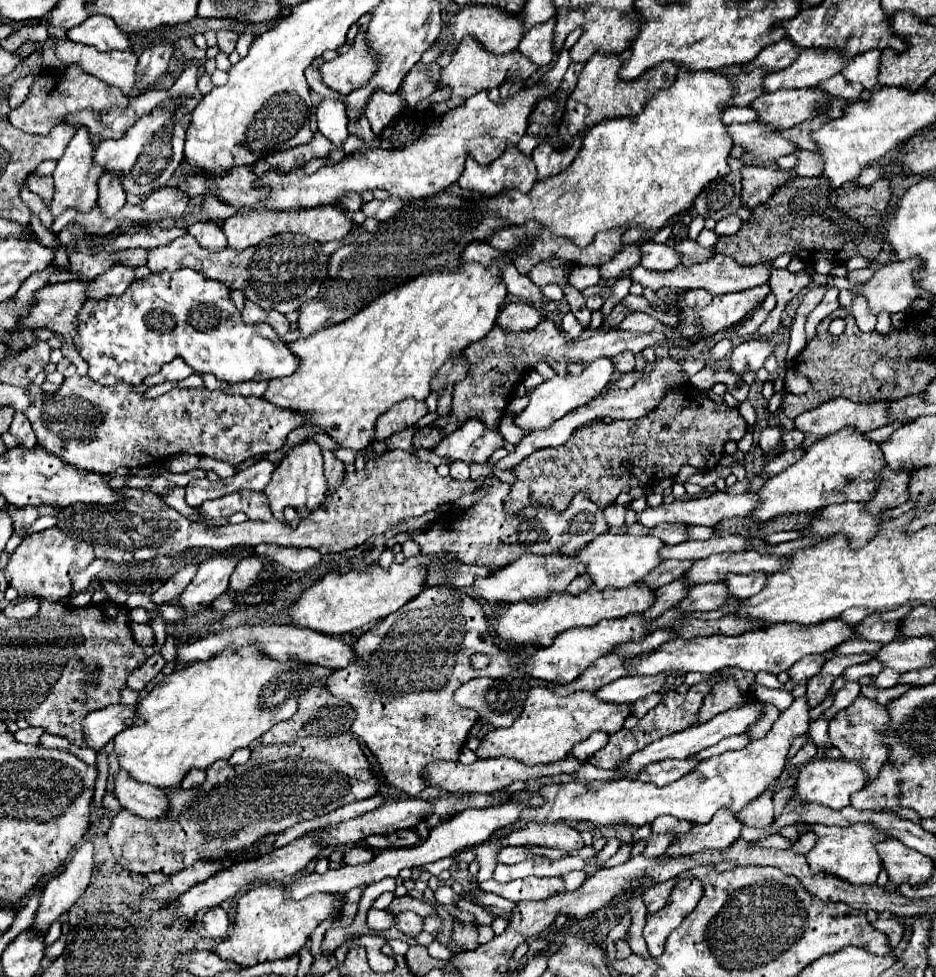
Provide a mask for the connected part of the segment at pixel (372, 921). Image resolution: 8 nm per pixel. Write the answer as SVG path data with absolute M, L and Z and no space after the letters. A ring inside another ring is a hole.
M378 909L368 911L368 925L372 931L386 931L390 929L390 923L394 923L394 915L390 915L388 911L378 911Z

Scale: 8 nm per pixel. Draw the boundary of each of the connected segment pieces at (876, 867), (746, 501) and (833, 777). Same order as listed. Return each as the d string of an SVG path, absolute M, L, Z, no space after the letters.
M854 823L850 827L812 825L808 830L814 831L818 835L818 843L816 847L806 855L808 857L808 865L814 873L824 871L828 875L836 875L842 877L844 881L852 883L852 885L862 885L862 883L876 883L878 873L882 871L882 861L880 855L876 851L876 845L880 841L892 839L890 835L882 835L878 829L874 829L876 825L870 823Z
M716 491L712 495L702 495L696 499L684 499L684 501L674 501L670 505L662 503L658 507L646 507L644 511L636 513L636 521L648 529L656 527L658 523L690 523L690 525L706 525L706 527L714 527L718 525L722 519L728 517L746 517L752 515L756 509L760 507L760 497L758 493L740 493L740 495L732 495L732 493L724 493L724 491Z
M812 759L808 761L802 769L800 769L800 777L798 777L798 783L796 783L796 795L794 799L788 803L788 807L796 807L798 803L806 803L806 801L812 801L812 803L820 803L820 805L826 805L830 809L842 809L846 805L850 805L850 797L852 793L860 791L866 787L868 783L868 773L860 767L860 763L854 763L850 759Z

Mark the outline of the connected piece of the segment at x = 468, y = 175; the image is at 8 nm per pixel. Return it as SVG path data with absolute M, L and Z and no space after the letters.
M508 145L506 151L488 165L480 165L468 155L458 185L466 191L492 197L508 189L530 191L528 187L532 187L534 181L536 165L532 157L524 155L516 145Z

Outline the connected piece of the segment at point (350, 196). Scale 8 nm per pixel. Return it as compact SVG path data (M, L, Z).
M350 191L350 193L342 195L342 199L338 199L338 205L346 211L358 211L362 207L362 197L358 193Z

